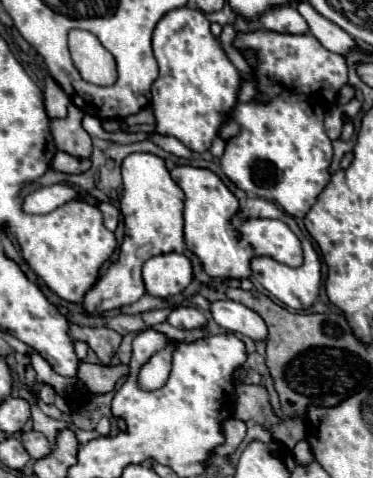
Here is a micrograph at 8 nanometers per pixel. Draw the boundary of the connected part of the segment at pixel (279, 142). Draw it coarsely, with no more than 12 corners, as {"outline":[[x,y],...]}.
{"outline":[[237,32],[257,92],[221,170],[303,218],[329,184],[323,118],[345,56],[313,34]]}

